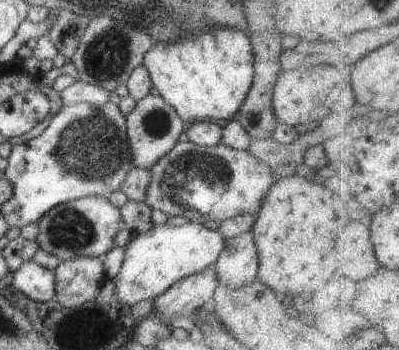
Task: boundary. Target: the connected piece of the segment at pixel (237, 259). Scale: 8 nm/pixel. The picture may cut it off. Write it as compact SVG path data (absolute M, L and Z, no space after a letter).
M252 229L236 235L236 237L226 238L224 241L224 250L220 253L216 262L216 275L218 275L219 284L230 285L230 287L241 287L252 283L257 279L260 261Z

